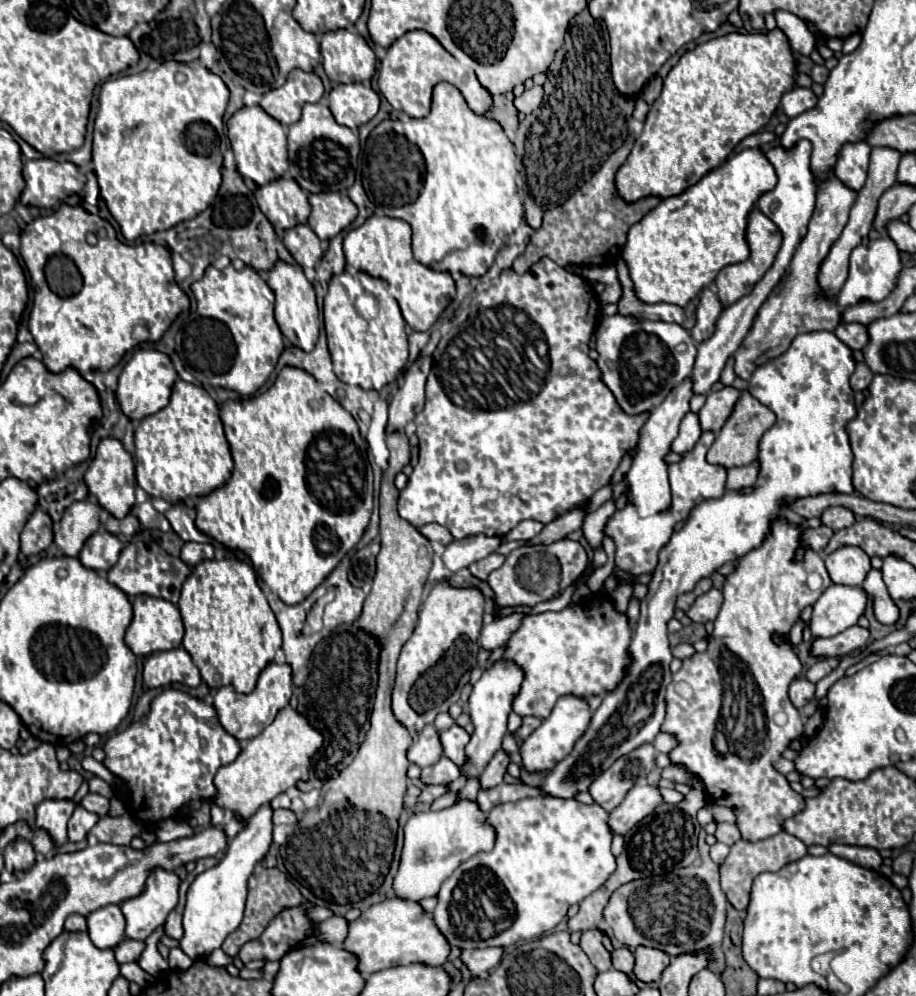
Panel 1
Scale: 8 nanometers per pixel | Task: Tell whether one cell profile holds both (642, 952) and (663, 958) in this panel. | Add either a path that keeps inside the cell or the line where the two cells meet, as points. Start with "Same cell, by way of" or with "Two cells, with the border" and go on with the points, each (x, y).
Same cell, by way of (653, 956)

